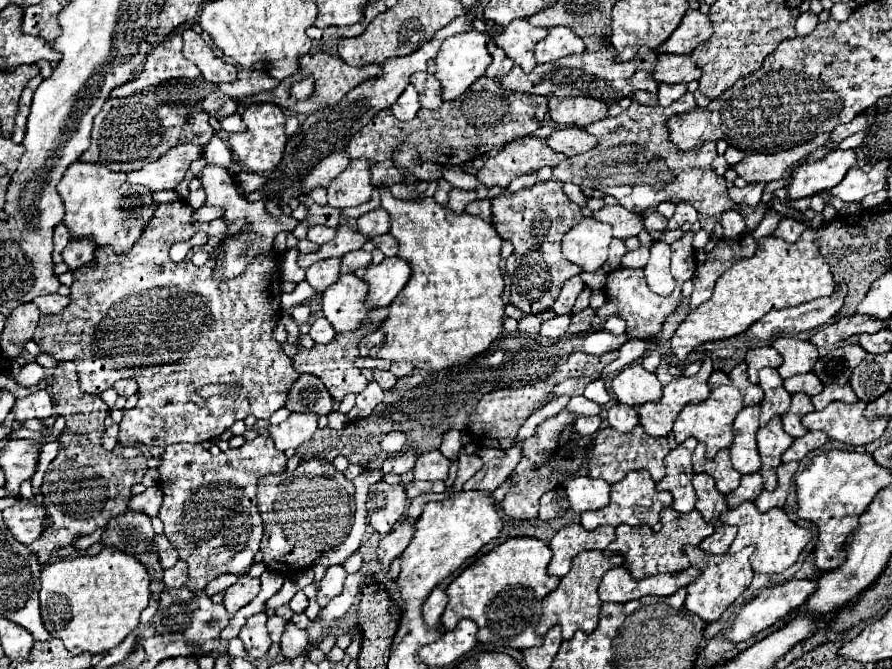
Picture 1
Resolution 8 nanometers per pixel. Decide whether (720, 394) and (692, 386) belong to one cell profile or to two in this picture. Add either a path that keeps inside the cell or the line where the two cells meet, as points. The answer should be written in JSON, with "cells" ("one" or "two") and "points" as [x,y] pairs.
{"cells":"two","points":[[672,431],[674,420],[677,419],[679,413],[686,406],[702,403],[709,398],[711,388],[708,382],[714,370]]}

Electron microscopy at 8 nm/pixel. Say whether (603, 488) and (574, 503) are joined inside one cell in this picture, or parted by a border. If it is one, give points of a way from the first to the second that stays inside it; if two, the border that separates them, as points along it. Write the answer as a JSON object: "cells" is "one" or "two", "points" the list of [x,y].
{"cells":"one","points":[[588,494]]}

